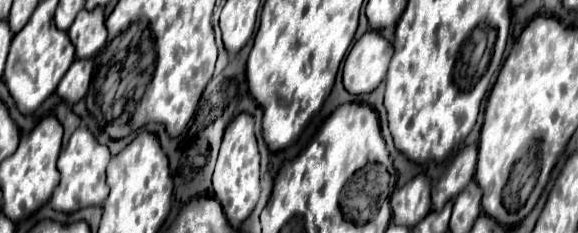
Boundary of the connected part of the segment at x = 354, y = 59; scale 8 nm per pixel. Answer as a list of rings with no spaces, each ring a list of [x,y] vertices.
[[[365,33],[349,51],[343,67],[343,85],[353,95],[371,93],[387,75],[393,45],[379,33]]]

